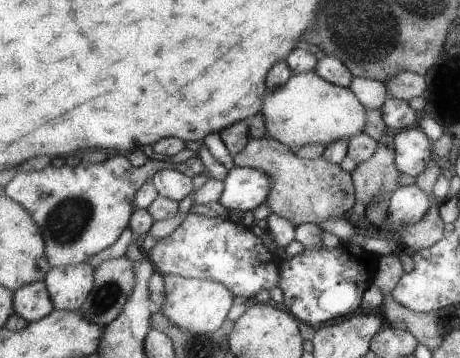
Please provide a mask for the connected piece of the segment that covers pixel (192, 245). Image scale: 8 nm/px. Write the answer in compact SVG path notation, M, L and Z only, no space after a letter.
M191 213L174 233L163 239L156 239L155 246L147 253L146 257L162 276L213 279L213 281L227 285L235 293L235 296L250 300L254 300L255 295L261 289L269 291L281 283L281 254L271 251L261 237L257 237L251 229L241 227L239 223L233 223L229 217L221 219L221 217L205 217L205 215Z

